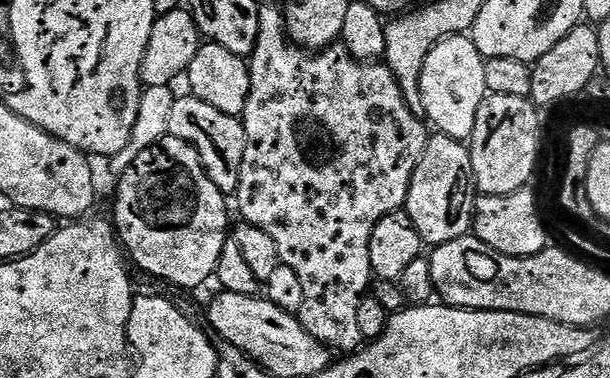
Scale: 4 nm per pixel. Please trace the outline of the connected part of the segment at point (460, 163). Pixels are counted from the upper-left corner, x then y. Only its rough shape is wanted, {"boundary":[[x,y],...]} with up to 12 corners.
{"boundary":[[432,134],[406,213],[434,249],[468,234],[475,174],[468,144]]}

